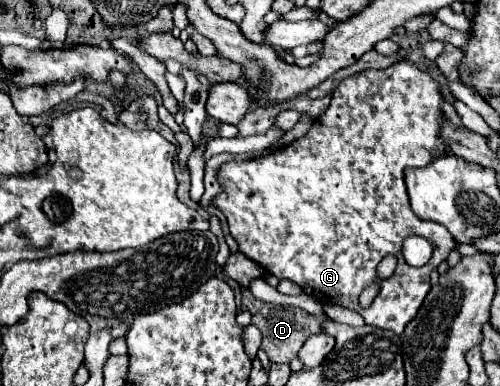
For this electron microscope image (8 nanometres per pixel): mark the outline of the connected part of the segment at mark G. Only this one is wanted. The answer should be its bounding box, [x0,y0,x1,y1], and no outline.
[212,61,456,335]

